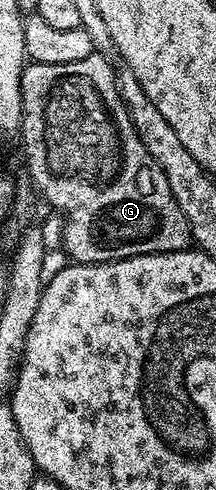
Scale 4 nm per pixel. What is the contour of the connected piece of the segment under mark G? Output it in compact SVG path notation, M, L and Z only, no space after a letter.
M94 51L89 54L89 58L81 58L81 62L65 62L64 64L36 64L31 62L24 67L23 77L21 78L21 94L23 95L23 127L21 129L21 141L23 140L23 156L27 159L25 171L27 171L31 176L36 193L38 193L42 199L44 196L44 198L56 208L52 209L54 209L54 211L65 221L65 225L63 227L62 247L64 249L67 248L68 254L71 255L70 259L76 264L104 264L105 262L113 262L114 260L124 260L125 258L133 258L134 256L153 254L154 252L182 252L192 243L191 228L187 224L185 214L181 214L181 206L177 206L175 195L173 194L173 190L169 188L169 182L161 170L161 166L149 154L149 150L145 146L145 142L141 142L141 138L137 134L137 130L131 121L131 116L127 113L127 108L123 105L123 99L119 93L119 82L117 79L116 69L114 67L111 69L111 64L107 61L107 59L108 57L104 55L104 53Z

